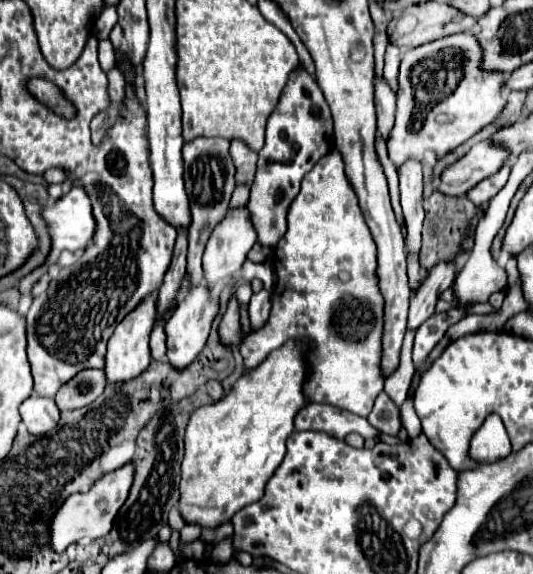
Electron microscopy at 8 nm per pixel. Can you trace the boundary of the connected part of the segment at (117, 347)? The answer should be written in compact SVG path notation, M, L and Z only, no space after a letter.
M152 291L148 295L148 299L144 299L144 303L140 303L140 307L136 307L136 311L132 311L132 315L126 315L122 319L122 323L116 327L114 335L110 337L108 353L106 353L106 369L104 369L110 383L128 381L128 379L140 375L144 371L144 367L150 365L150 361L152 361L150 333L156 323L156 299L158 299L158 291Z

